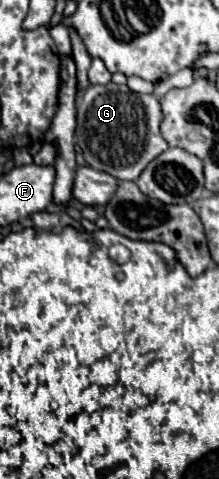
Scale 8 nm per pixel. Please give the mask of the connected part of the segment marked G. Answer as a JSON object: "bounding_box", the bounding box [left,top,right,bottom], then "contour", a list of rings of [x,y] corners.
{"bounding_box":[77,82,169,180],"contour":[[[109,82],[89,86],[77,100],[77,144],[83,150],[85,162],[117,180],[137,180],[145,166],[169,148],[159,130],[161,122],[163,112],[159,100],[153,94],[135,94],[125,84],[117,86]]]}

